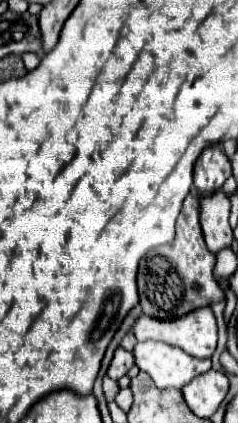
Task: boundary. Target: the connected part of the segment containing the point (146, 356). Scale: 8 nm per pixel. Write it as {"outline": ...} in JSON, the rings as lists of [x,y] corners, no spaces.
{"outline":[[[160,341],[136,343],[132,353],[140,371],[146,371],[160,389],[182,389],[196,375],[210,369],[210,359],[192,357],[180,347],[172,347]]]}

